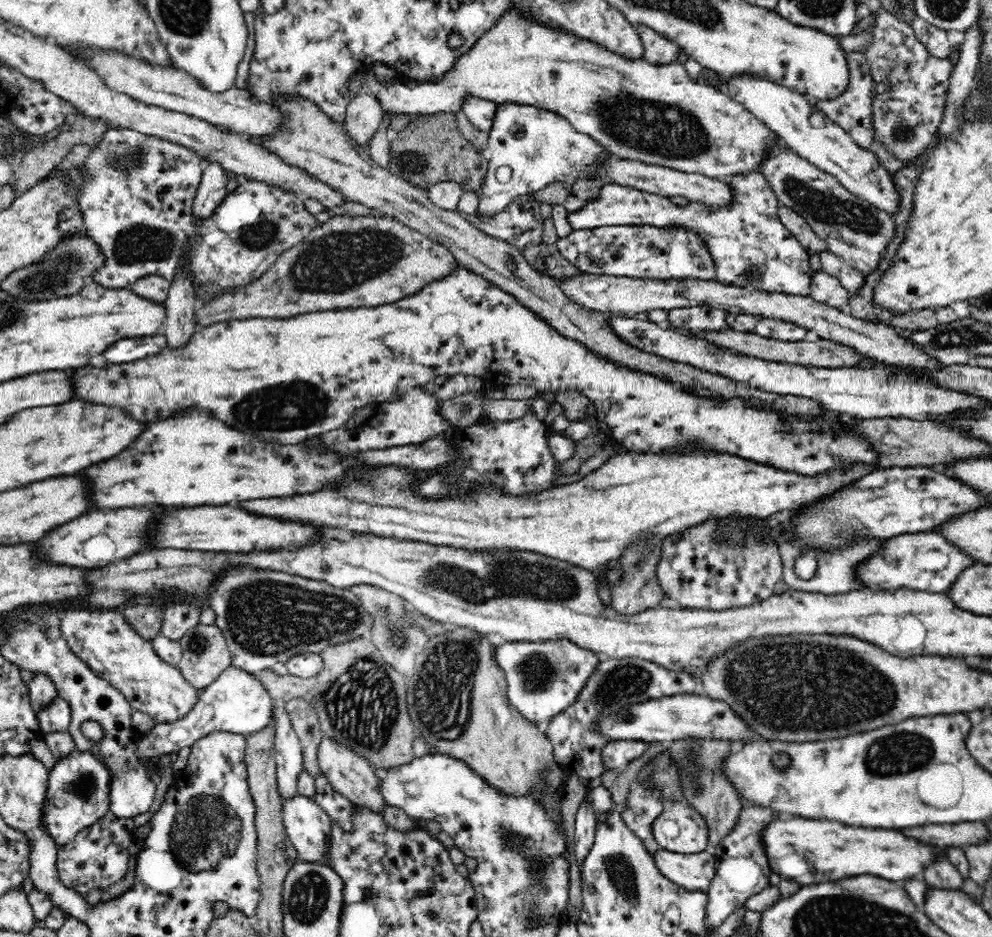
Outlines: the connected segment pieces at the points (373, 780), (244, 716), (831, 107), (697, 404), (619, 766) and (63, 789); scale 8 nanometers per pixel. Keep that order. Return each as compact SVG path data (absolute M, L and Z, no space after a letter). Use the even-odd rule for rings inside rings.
M330 737L320 740L317 755L322 774L330 781L330 785L336 792L342 794L359 808L367 808L372 812L384 812L388 808L382 793L382 780L380 780L379 774L372 770L369 760L358 756L353 750Z
M228 666L214 682L202 690L199 699L184 718L173 723L156 723L152 730L141 733L136 742L140 760L148 768L152 757L178 752L184 746L191 746L207 733L214 731L233 732L248 737L264 727L274 718L272 698L264 685L255 677L239 668Z
M861 49L847 52L851 67L851 84L843 95L830 101L816 101L814 104L828 121L834 121L842 127L860 147L870 149L875 140L874 100L876 84L871 73L871 64Z
M459 265L458 270L448 274L446 279L437 280L435 283L427 284L422 291L416 292L414 296L399 300L398 303L387 304L382 307L356 308L340 311L318 311L290 317L287 319L273 318L249 318L244 320L227 320L204 327L200 332L194 331L189 340L184 345L177 346L176 350L170 350L170 346L162 352L150 355L150 358L142 358L134 362L122 364L110 364L110 366L86 366L76 367L72 372L74 388L76 388L76 398L85 403L97 404L97 406L118 406L122 408L128 416L132 416L138 422L158 422L170 419L173 415L182 414L186 410L204 410L209 412L221 423L244 433L244 435L258 438L260 441L280 445L304 444L310 437L332 432L348 424L347 420L365 404L371 402L390 401L392 396L401 395L410 387L420 387L436 376L450 376L464 373L468 376L479 376L488 388L502 389L510 384L526 384L532 386L540 393L550 390L557 393L559 390L567 388L577 388L596 405L596 416L598 420L606 423L611 430L609 437L611 441L624 446L630 453L661 453L662 449L673 449L683 442L703 442L704 446L711 446L718 449L719 453L734 453L735 456L748 456L748 460L772 460L772 464L780 464L782 468L792 468L792 472L824 472L824 468L836 469L836 464L848 465L848 460L872 460L876 465L876 452L866 443L864 439L858 439L856 435L840 434L834 437L830 434L817 434L817 427L808 423L794 422L782 423L781 415L774 411L757 411L749 406L748 402L741 402L741 399L731 399L730 402L713 402L713 399L697 398L697 396L685 394L678 386L665 382L664 379L657 379L655 376L637 374L637 371L630 371L626 367L618 367L616 363L605 362L595 352L591 352L584 345L575 340L565 339L556 330L549 326L545 320L538 318L532 311L522 306L512 295L501 291L488 282L469 271L466 267Z
M612 740L602 749L602 762L606 769L623 771L648 749L650 743L641 740Z
M72 751L64 758L56 759L49 771L46 792L47 803L44 804L43 823L57 845L72 840L77 832L94 824L109 810L109 771L100 758L89 752Z

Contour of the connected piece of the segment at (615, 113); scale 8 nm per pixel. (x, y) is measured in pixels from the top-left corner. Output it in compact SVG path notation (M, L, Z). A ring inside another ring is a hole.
M512 10L506 12L468 52L457 57L453 67L436 82L397 76L386 87L378 82L369 67L366 76L366 89L376 97L383 113L390 112L391 117L406 114L413 120L420 116L448 115L461 110L469 98L497 104L524 104L565 117L578 132L603 144L612 156L698 173L713 179L729 179L761 171L763 163L774 154L774 148L781 142L779 136L740 101L732 99L722 89L715 90L712 86L691 80L681 63L672 61L670 64L655 65L644 58L630 60L591 40L578 39L568 31L542 27L540 23L524 19Z

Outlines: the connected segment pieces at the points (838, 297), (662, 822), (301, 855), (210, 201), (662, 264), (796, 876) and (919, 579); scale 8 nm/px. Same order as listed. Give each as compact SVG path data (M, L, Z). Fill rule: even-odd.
M821 269L814 272L809 295L822 304L845 311L849 292L837 278Z
M672 801L652 824L652 833L662 849L691 855L710 850L704 817L685 801Z
M294 793L283 800L283 825L300 861L329 865L325 846L330 842L332 820L311 797Z
M212 161L205 163L201 174L200 186L196 191L193 203L192 214L194 222L203 222L210 219L216 208L223 203L226 194L227 179L226 170Z
M605 225L600 228L577 229L559 238L556 242L562 256L583 273L608 275L630 279L684 280L700 279L710 281L715 277L715 264L706 241L692 229L684 229L682 225L670 225L665 228L651 225Z
M780 816L772 820L760 835L770 870L782 879L796 881L800 886L837 881L858 874L874 874L902 882L918 876L934 858L942 858L946 854L946 850L922 844L898 830L852 828L836 820L808 820L798 816Z
M918 532L912 536L895 536L886 540L886 546L869 559L867 563L859 565L859 576L864 580L866 588L897 589L900 587L924 592L944 592L956 582L956 578L972 566L974 560L960 552L952 542L948 542L938 532ZM946 556L946 568L944 568Z

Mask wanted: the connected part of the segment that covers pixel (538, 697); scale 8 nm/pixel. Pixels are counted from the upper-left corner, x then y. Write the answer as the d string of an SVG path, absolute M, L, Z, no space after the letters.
M568 639L540 642L506 641L495 648L496 664L504 669L508 700L529 721L538 724L565 712L578 698L602 659Z

